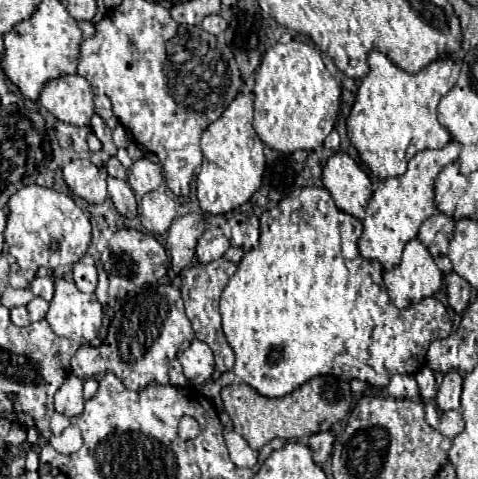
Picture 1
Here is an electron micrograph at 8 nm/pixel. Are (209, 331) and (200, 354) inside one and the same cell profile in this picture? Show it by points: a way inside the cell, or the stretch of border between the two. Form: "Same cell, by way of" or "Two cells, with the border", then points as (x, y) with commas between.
Two cells, with the border (196, 338), (209, 345), (215, 358), (215, 371), (212, 379), (205, 383)

